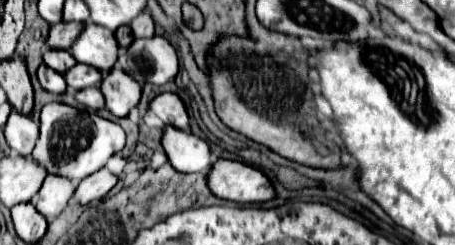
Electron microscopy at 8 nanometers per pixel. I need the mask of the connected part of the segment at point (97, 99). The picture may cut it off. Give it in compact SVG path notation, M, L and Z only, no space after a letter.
M87 87L87 89L81 89L81 91L75 91L75 99L81 105L85 105L93 111L99 111L99 109L105 107L105 101L103 101L103 95L101 95L99 87Z

